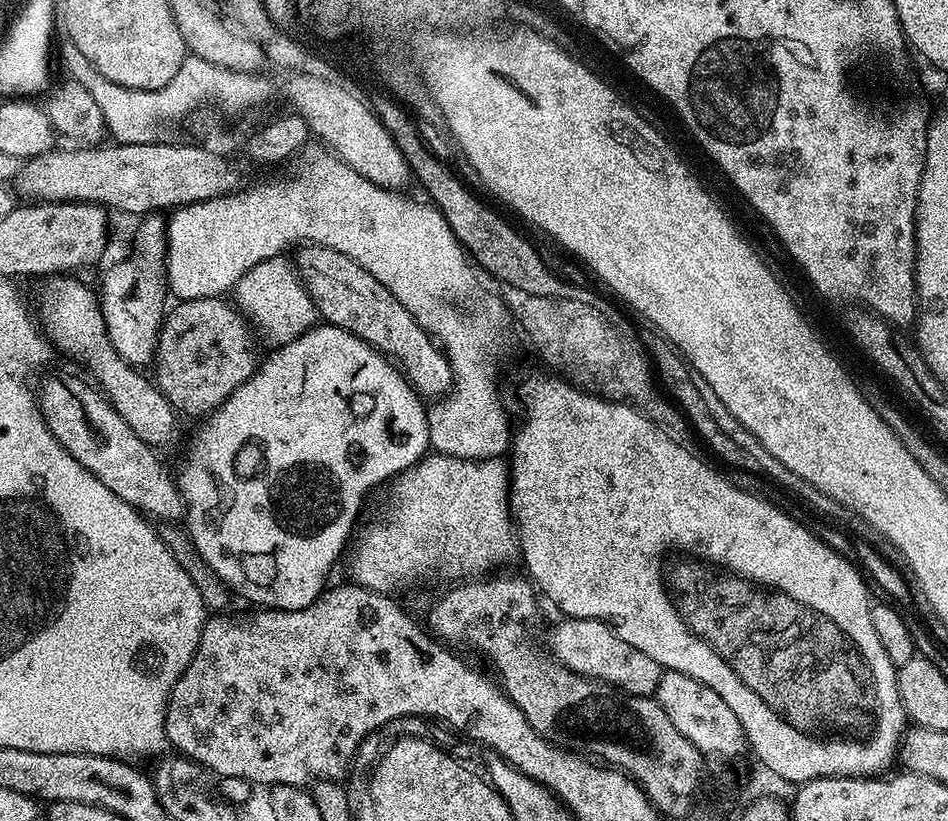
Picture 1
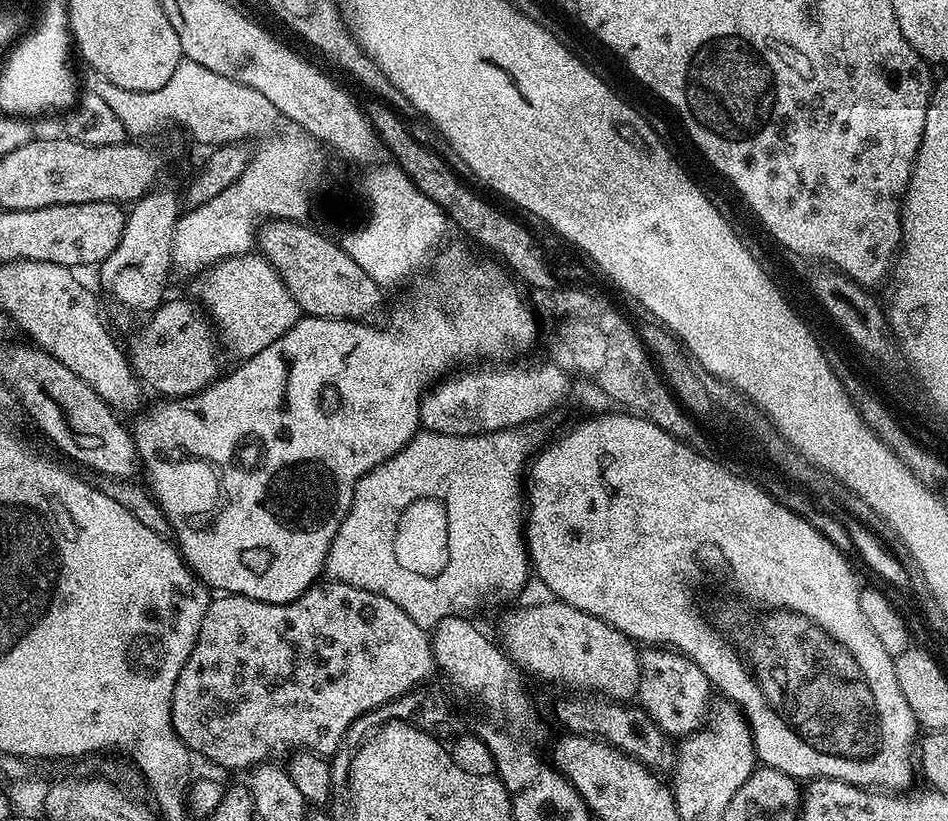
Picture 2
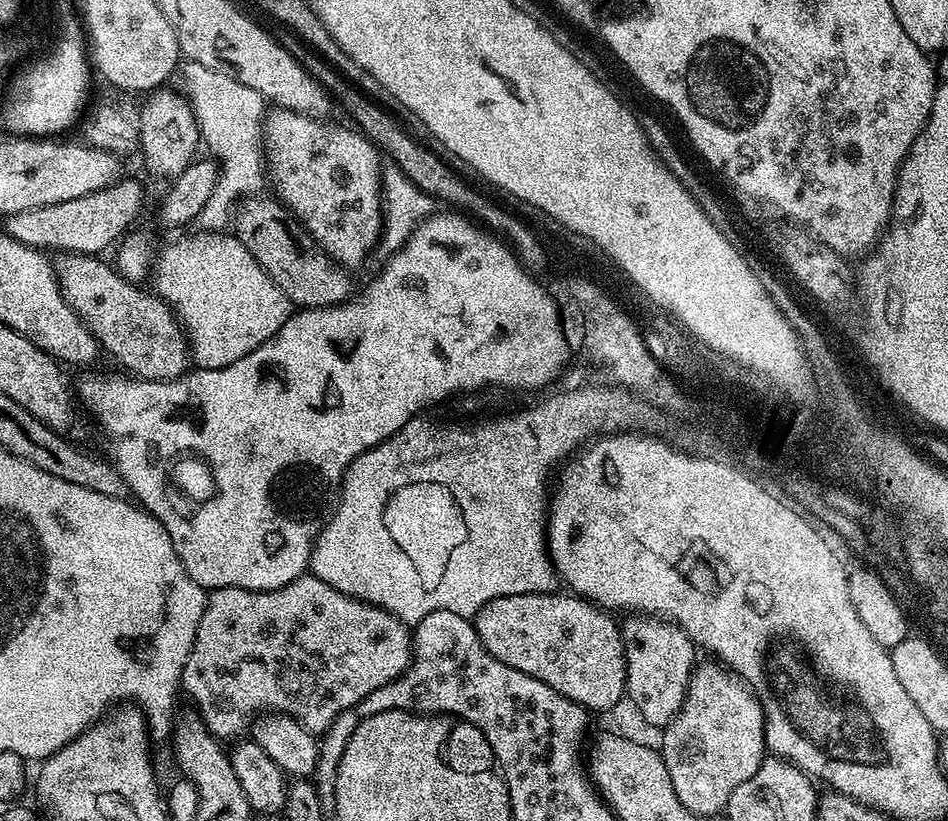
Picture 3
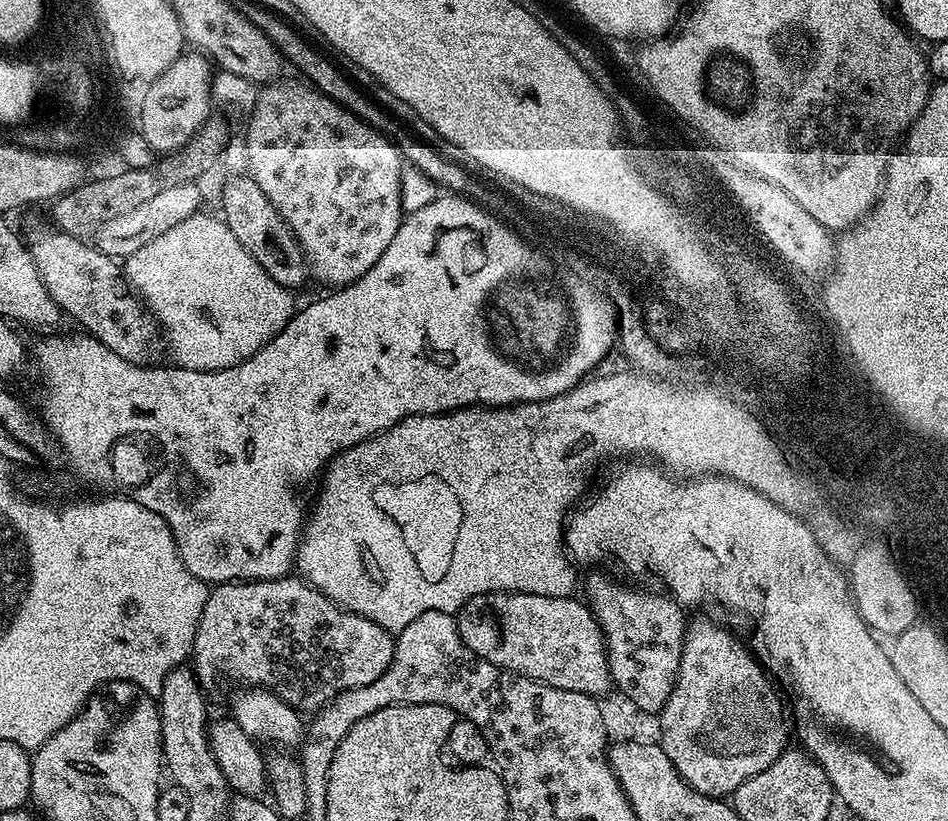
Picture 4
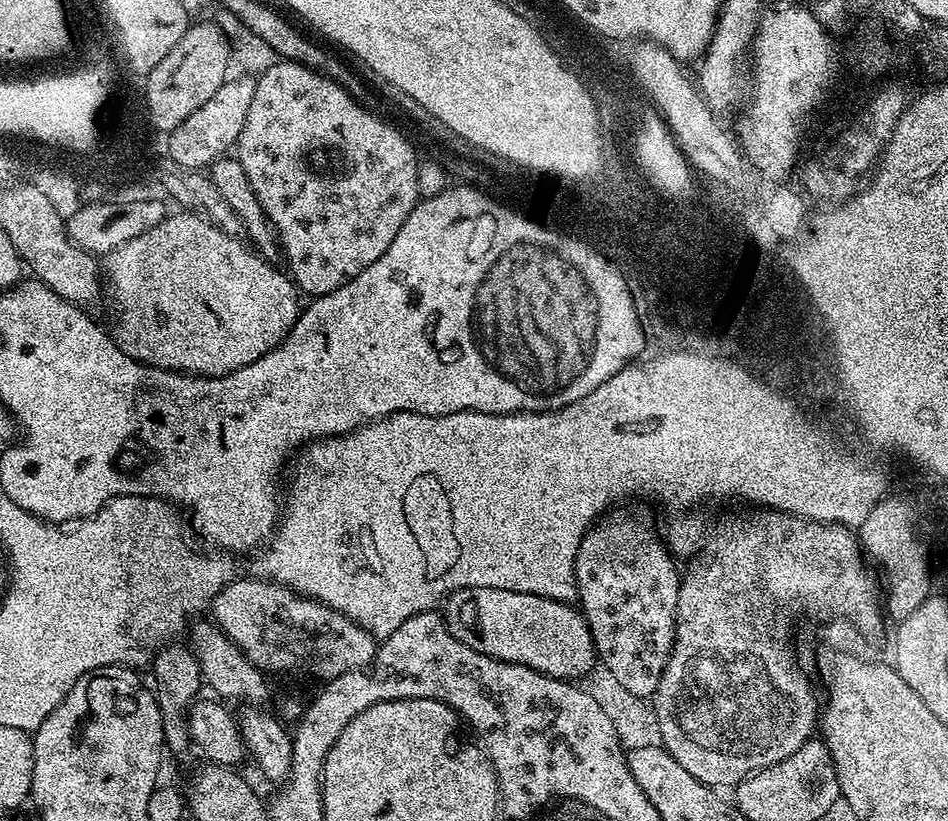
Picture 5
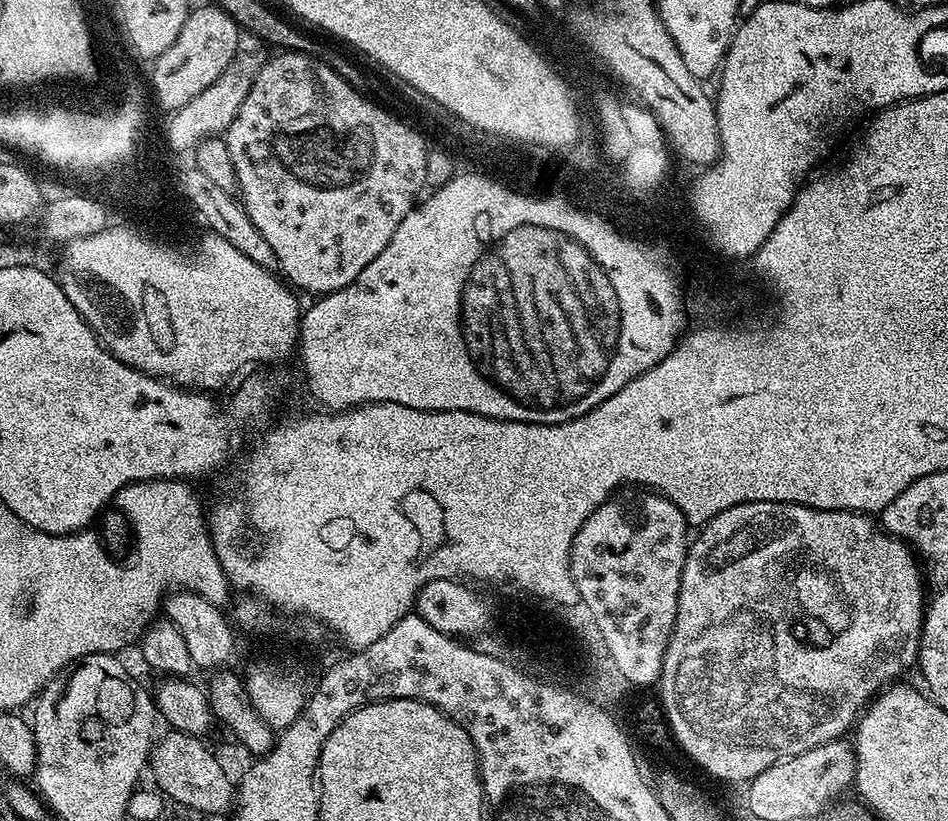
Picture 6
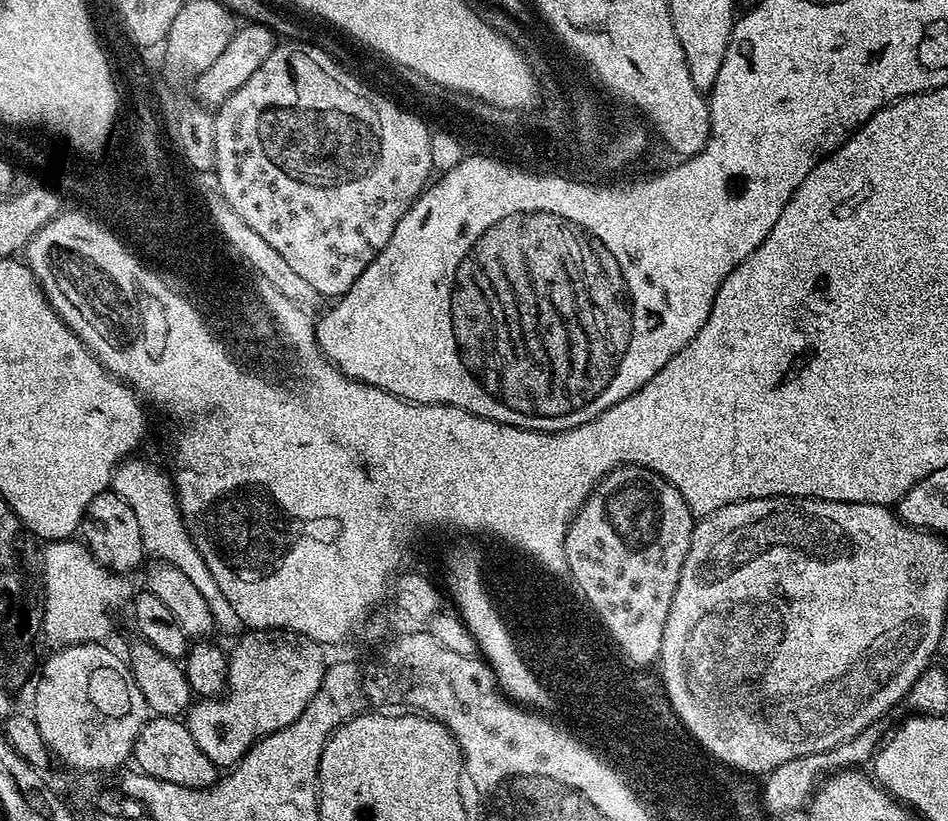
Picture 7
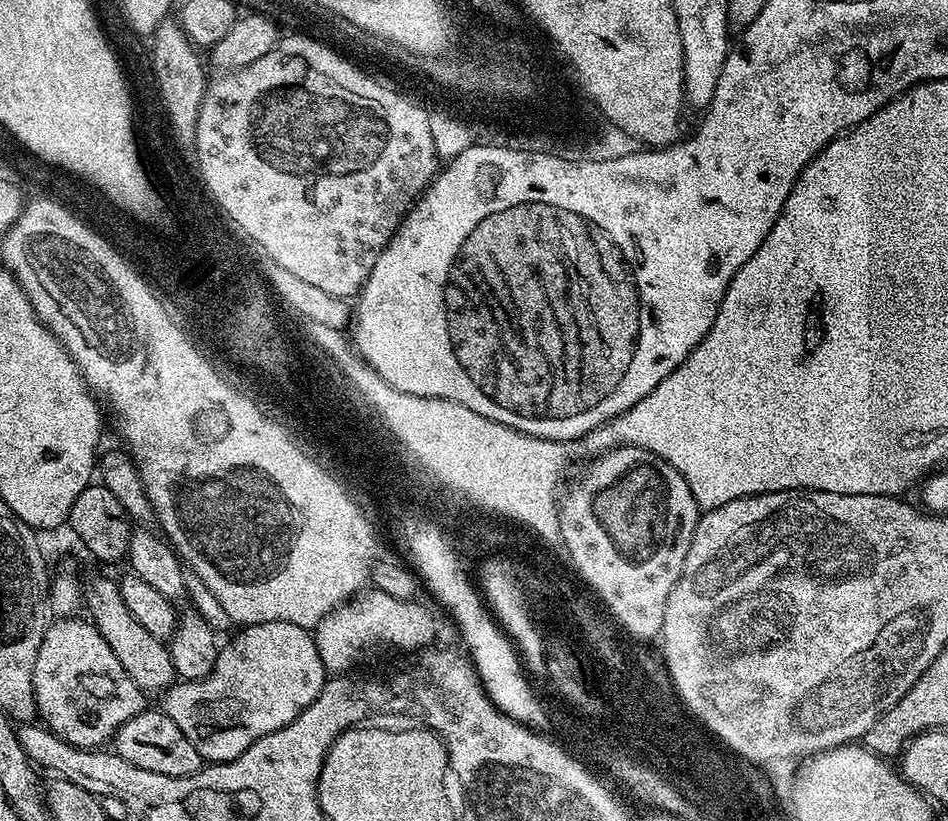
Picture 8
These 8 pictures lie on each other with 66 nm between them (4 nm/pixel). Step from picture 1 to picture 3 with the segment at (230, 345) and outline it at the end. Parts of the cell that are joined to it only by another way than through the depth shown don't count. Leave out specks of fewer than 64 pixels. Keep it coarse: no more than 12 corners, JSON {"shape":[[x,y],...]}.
{"shape":[[99,255],[55,257],[64,301],[125,373],[176,380],[184,325]]}

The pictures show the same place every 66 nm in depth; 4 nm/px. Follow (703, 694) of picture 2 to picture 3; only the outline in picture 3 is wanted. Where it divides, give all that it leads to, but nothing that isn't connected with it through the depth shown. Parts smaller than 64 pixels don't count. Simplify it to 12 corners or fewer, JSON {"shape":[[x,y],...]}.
{"shape":[[674,622],[620,624],[626,696],[663,730],[684,705],[698,649]]}

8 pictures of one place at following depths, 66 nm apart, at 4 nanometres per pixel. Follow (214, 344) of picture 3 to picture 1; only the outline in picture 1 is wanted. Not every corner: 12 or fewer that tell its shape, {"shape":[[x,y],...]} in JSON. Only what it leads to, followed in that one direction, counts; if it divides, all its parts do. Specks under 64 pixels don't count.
{"shape":[[279,255],[234,289],[244,319],[272,346],[318,323],[299,271]]}

